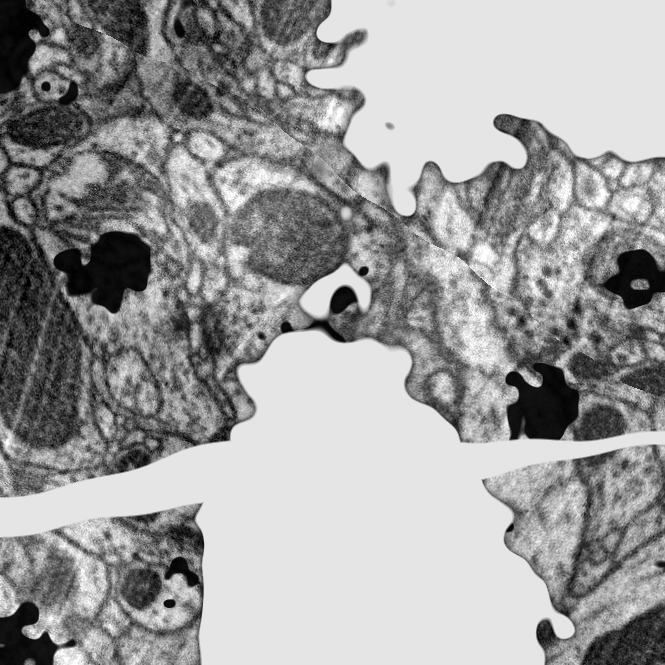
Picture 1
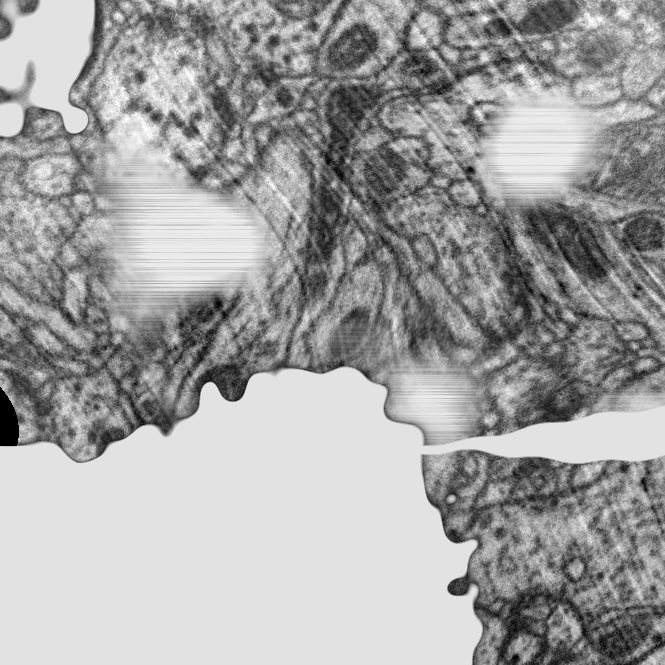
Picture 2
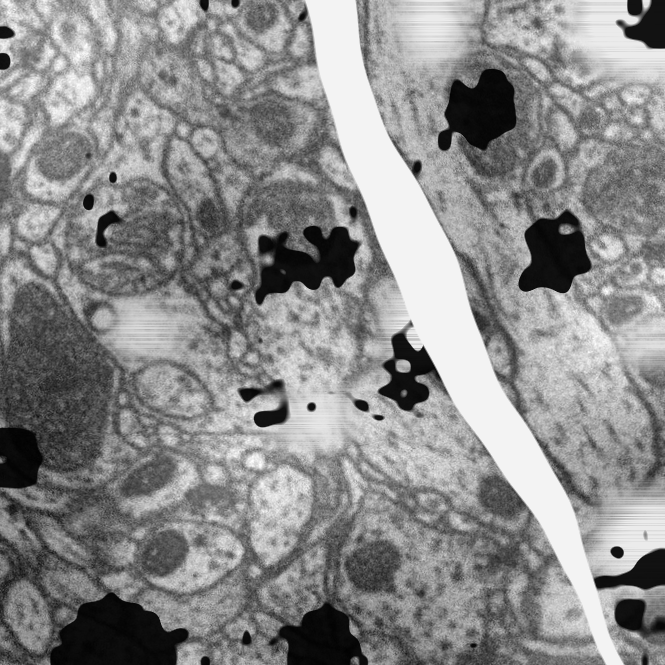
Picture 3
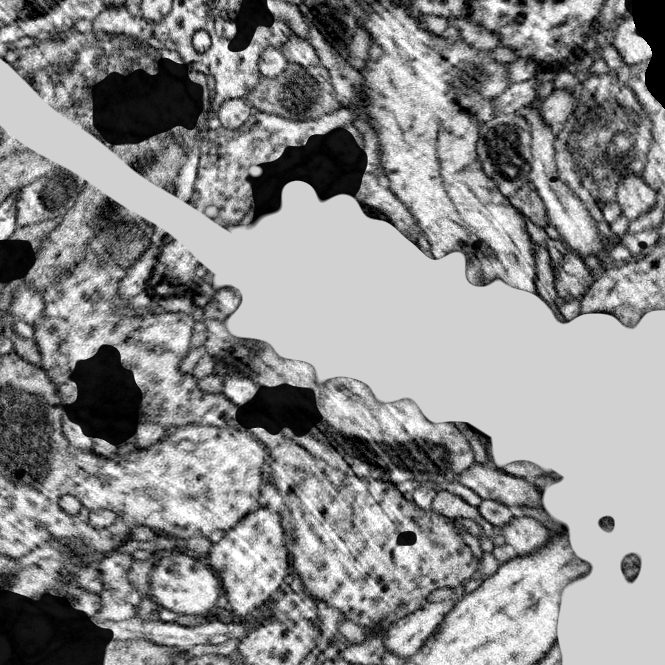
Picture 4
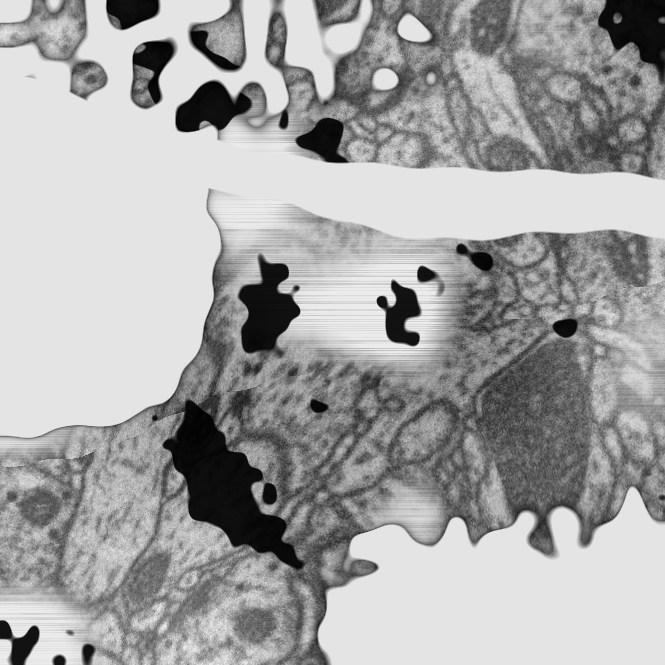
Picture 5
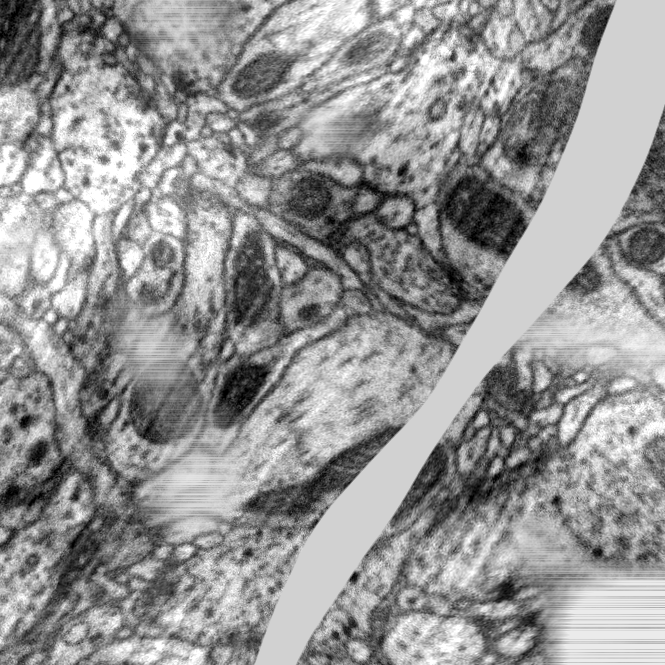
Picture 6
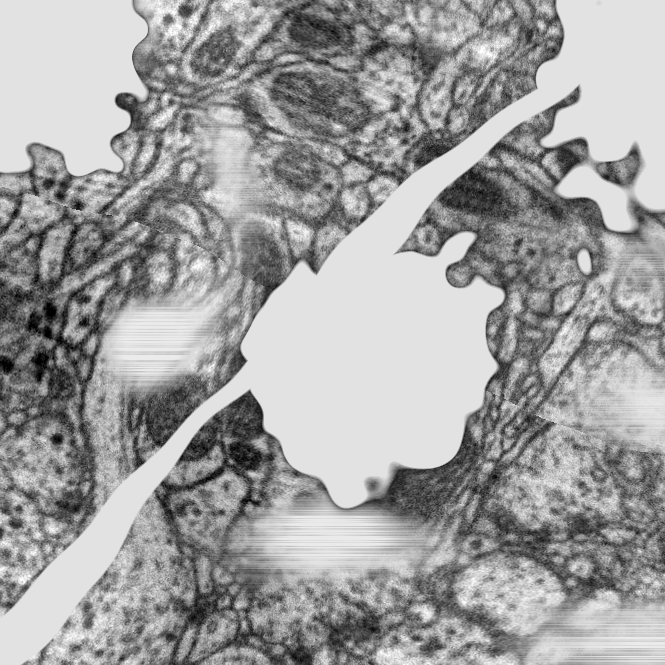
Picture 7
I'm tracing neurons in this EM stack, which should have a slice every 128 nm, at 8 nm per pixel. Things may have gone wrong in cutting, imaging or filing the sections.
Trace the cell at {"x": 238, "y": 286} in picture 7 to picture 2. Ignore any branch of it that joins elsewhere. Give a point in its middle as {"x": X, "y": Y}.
{"x": 175, "y": 378}

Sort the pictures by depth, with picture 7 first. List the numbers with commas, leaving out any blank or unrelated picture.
7, 6, 2, 4, 5, 3, 1

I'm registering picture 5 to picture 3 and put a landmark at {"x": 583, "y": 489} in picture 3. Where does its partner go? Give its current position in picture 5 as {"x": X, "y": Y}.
{"x": 107, "y": 606}

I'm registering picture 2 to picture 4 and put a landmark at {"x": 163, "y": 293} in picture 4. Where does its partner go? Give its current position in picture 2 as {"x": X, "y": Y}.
{"x": 512, "y": 337}

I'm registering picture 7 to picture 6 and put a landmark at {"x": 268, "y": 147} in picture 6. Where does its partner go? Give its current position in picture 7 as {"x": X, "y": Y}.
{"x": 247, "y": 111}

